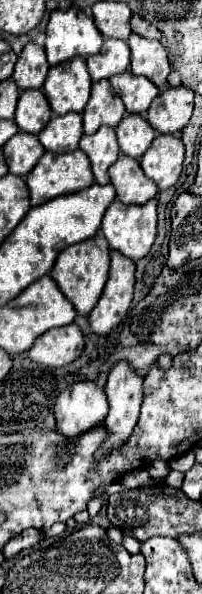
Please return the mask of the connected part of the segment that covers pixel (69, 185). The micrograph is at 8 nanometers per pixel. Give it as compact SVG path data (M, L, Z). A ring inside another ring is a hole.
M82 150L68 154L46 152L26 176L32 206L40 206L62 194L84 190L92 182L92 166Z

